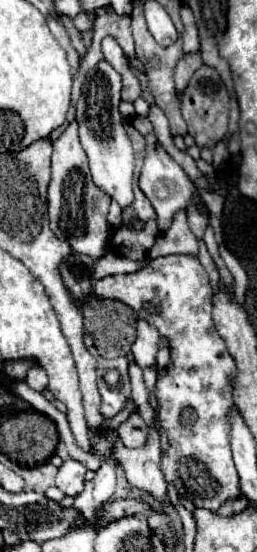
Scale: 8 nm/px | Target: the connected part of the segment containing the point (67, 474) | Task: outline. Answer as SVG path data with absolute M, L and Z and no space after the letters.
M66 460L56 476L56 486L66 494L76 498L84 490L84 474L86 466L82 466L78 460Z

